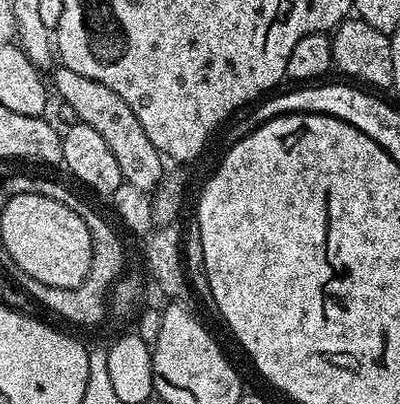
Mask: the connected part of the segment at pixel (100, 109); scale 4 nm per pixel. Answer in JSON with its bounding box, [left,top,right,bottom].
[50,64,166,192]

